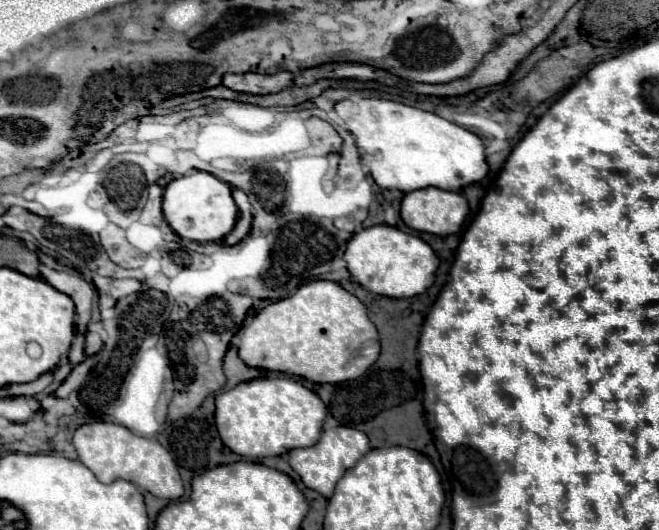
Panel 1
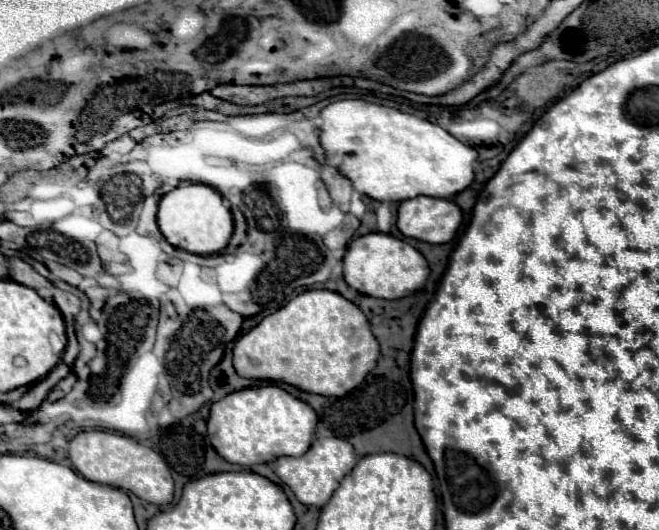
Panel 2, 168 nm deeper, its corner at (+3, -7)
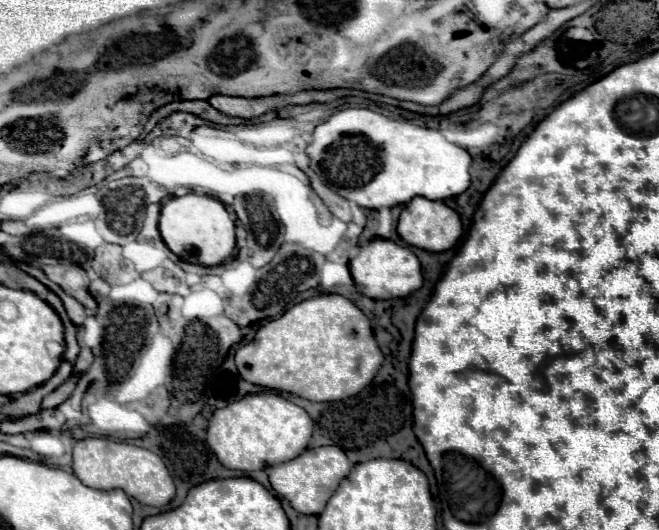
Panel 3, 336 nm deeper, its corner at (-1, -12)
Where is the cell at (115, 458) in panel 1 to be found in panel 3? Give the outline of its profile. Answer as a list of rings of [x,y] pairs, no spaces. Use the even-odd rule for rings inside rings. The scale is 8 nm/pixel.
[[[84,438],[74,444],[74,474],[90,488],[114,490],[120,488],[128,496],[148,506],[168,506],[176,494],[172,476],[162,458],[146,448],[114,442],[110,438]]]

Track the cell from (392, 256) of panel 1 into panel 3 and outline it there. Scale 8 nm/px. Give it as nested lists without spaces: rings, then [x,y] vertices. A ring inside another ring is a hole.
[[[376,238],[360,248],[360,252],[350,260],[350,274],[360,294],[374,298],[374,300],[404,298],[416,292],[418,288],[422,288],[424,284],[422,266],[416,254],[406,246],[400,246],[392,240],[382,240],[382,238]]]

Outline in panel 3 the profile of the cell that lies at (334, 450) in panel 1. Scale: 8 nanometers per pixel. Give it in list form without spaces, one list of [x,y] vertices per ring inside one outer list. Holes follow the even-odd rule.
[[[320,446],[320,448],[306,450],[304,454],[300,454],[298,458],[290,460],[290,462],[270,466],[270,468],[266,468],[266,472],[268,472],[272,488],[280,496],[284,496],[292,504],[294,510],[298,510],[300,514],[322,514],[322,510],[326,508],[326,502],[340,486],[340,480],[344,480],[344,476],[348,476],[348,472],[352,468],[354,468],[354,464],[348,460],[348,456],[344,454],[342,448]]]

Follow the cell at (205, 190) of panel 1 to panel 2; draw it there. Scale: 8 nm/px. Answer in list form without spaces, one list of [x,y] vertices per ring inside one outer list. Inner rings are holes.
[[[188,183],[172,189],[160,199],[158,227],[170,245],[196,255],[214,255],[228,245],[234,221],[230,209],[224,205],[224,199],[216,189],[200,183]]]

